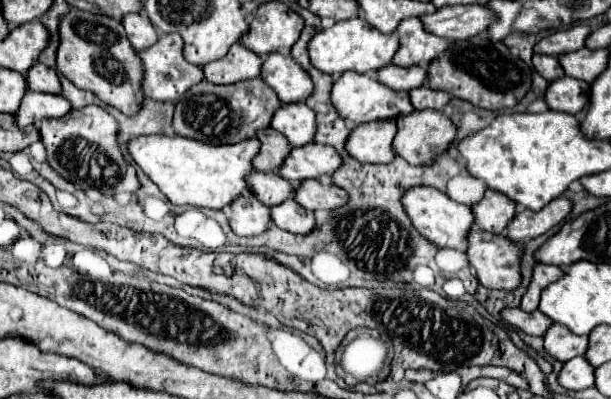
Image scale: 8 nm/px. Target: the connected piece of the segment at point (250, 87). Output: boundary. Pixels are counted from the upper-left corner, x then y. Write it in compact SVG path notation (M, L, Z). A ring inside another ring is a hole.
M260 77L232 85L200 81L176 101L172 127L182 137L192 137L206 143L238 143L240 139L254 137L256 129L268 127L276 107L280 107L280 99Z

